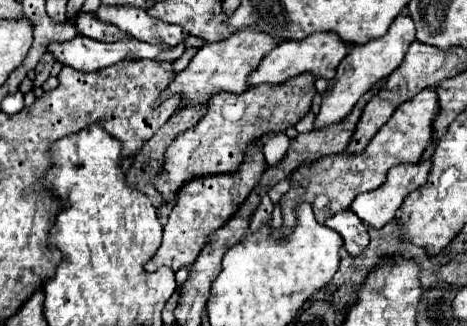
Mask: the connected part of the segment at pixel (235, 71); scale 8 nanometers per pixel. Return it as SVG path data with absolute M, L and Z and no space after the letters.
M255 25L241 29L217 43L205 43L191 59L191 63L181 73L175 75L167 91L163 91L163 97L183 93L183 105L185 105L185 103L207 103L219 91L243 93L249 89L249 75L259 67L261 59L277 45L279 41L275 37L271 37L269 33L261 31Z

